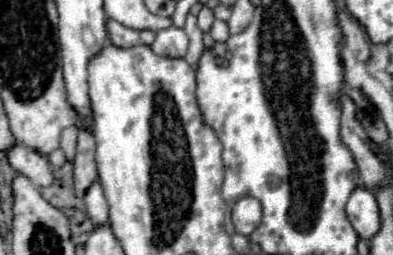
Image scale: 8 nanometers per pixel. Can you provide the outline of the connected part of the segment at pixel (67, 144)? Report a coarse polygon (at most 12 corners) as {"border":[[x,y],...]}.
{"border":[[76,127],[64,129],[60,149],[66,159],[74,159]]}

